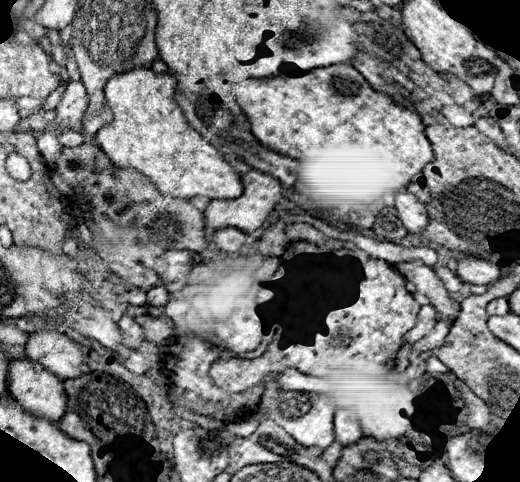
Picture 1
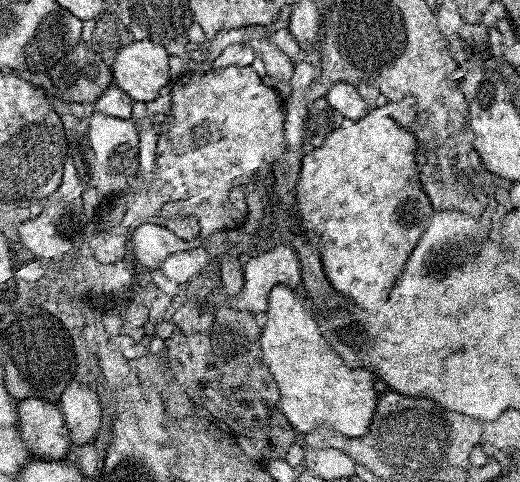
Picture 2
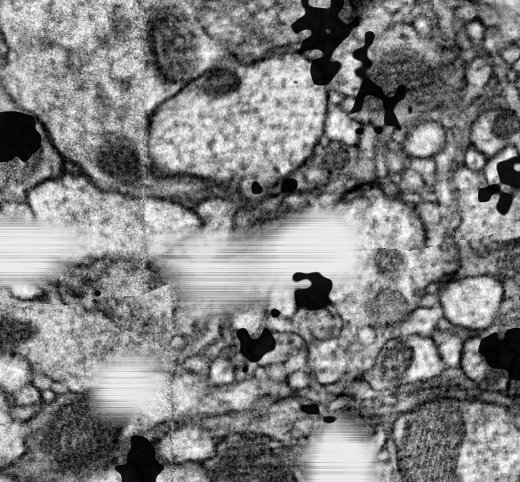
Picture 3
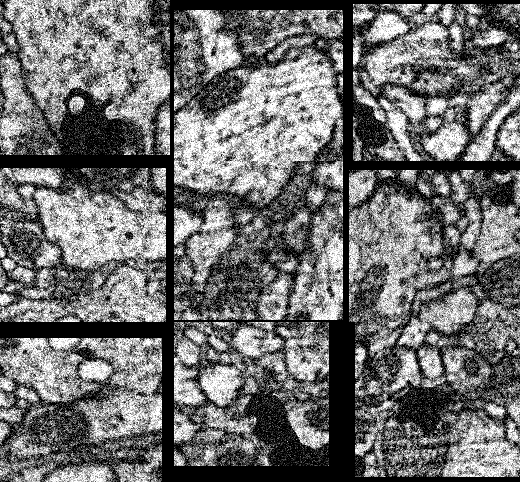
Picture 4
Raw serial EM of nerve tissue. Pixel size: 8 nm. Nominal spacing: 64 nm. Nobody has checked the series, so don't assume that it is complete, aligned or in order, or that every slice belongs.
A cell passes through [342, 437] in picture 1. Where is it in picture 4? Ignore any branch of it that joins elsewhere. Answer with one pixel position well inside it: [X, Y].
[430, 360]

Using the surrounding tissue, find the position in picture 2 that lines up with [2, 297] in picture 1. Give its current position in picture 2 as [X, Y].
[121, 476]

